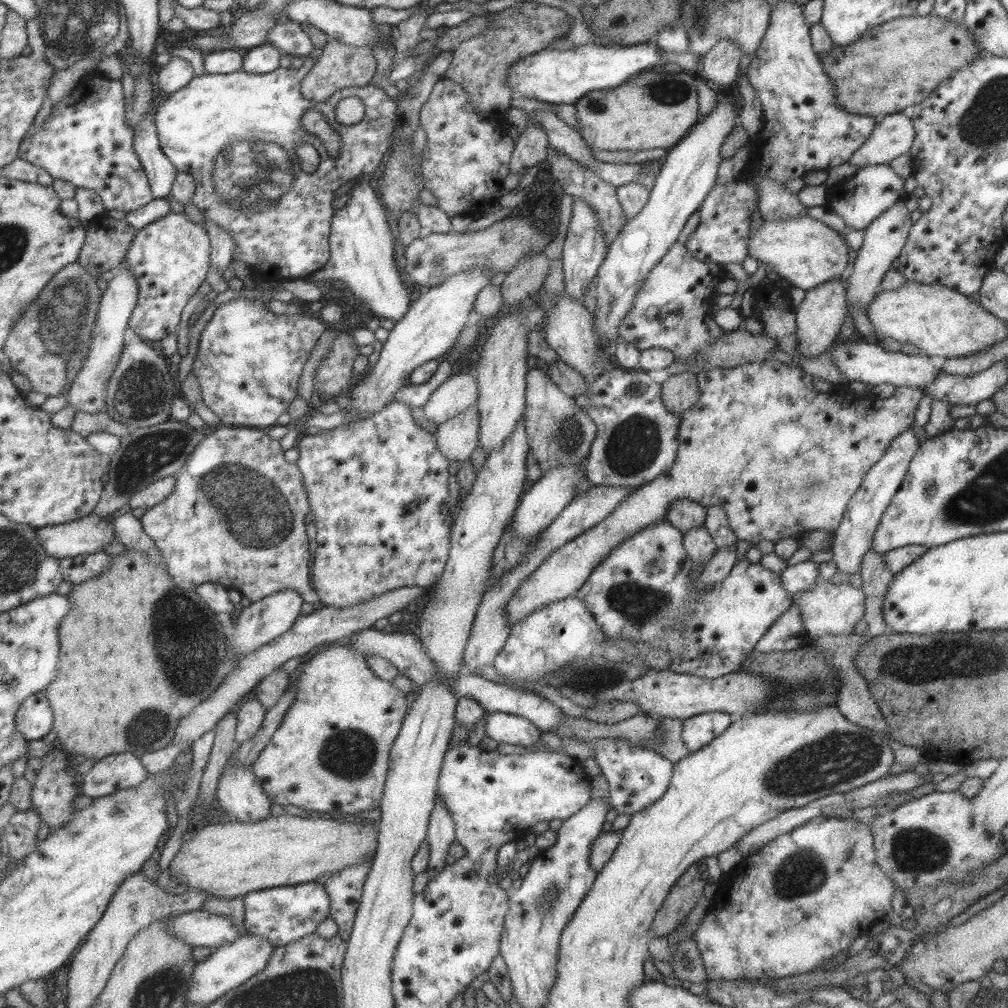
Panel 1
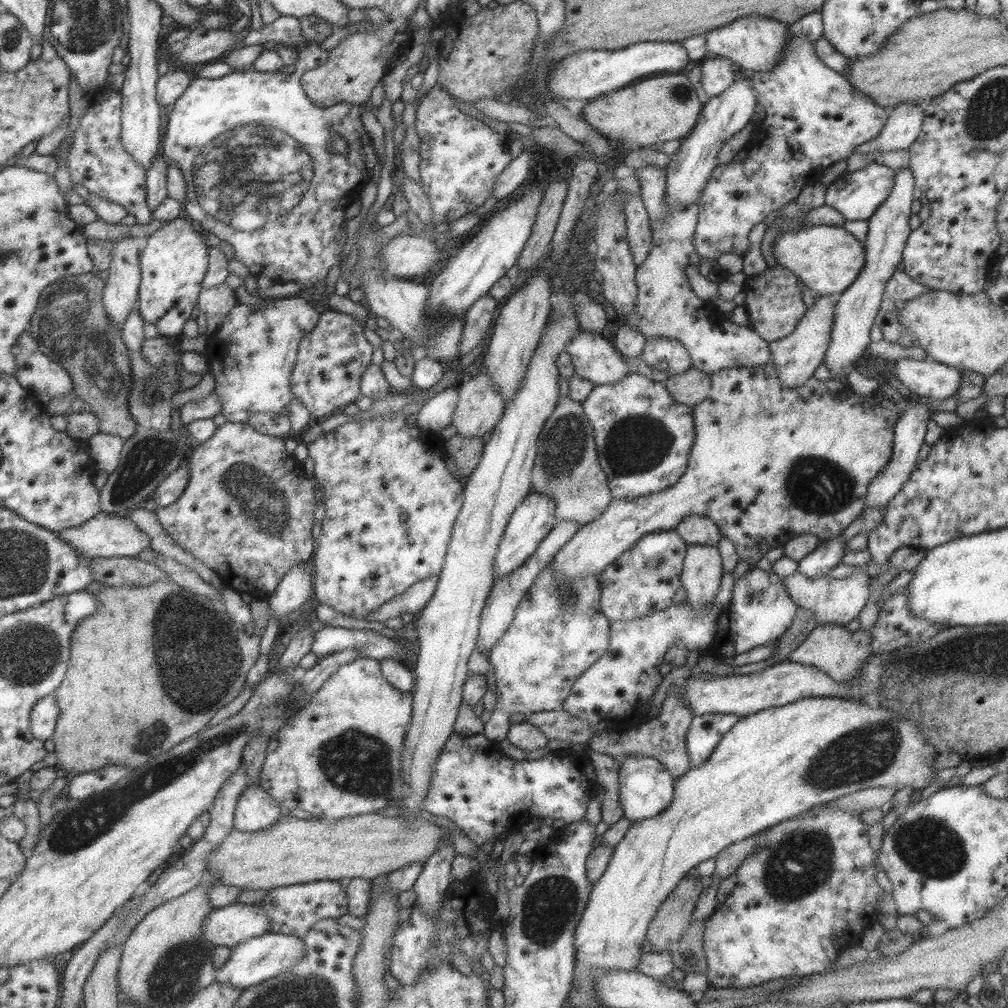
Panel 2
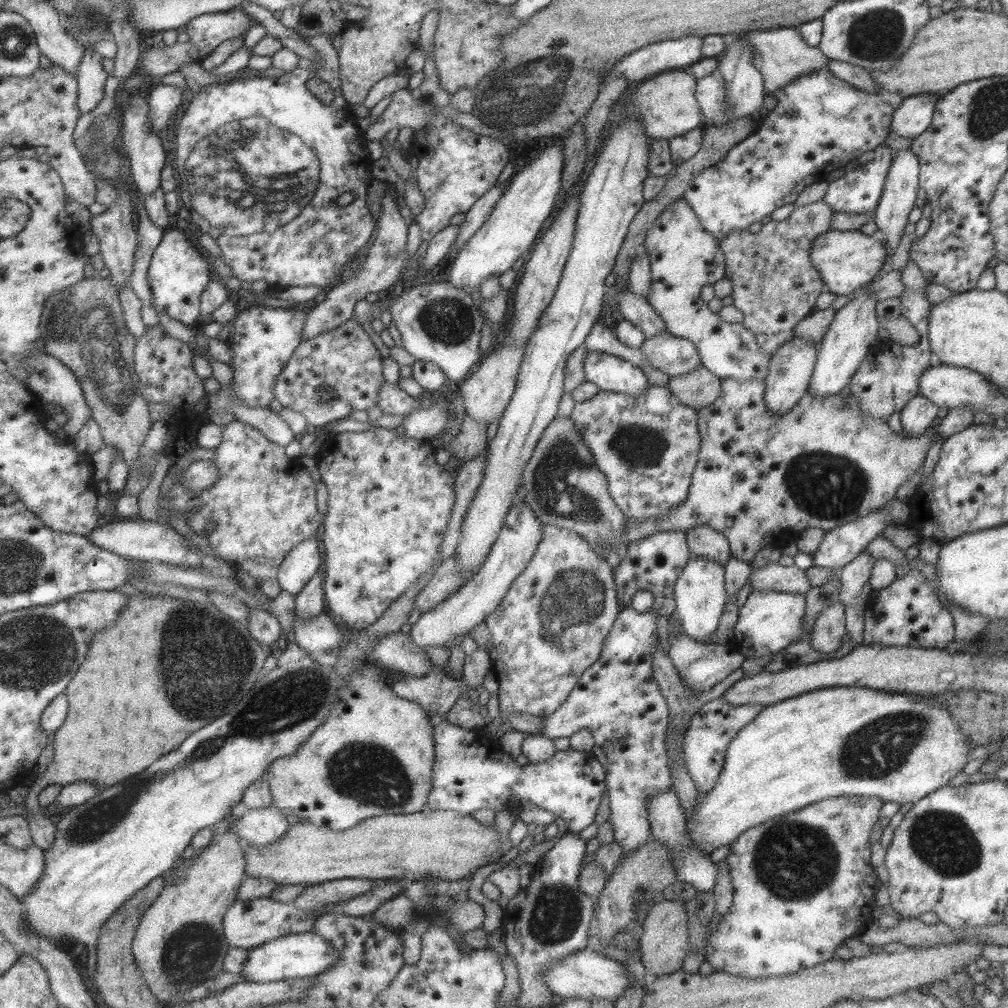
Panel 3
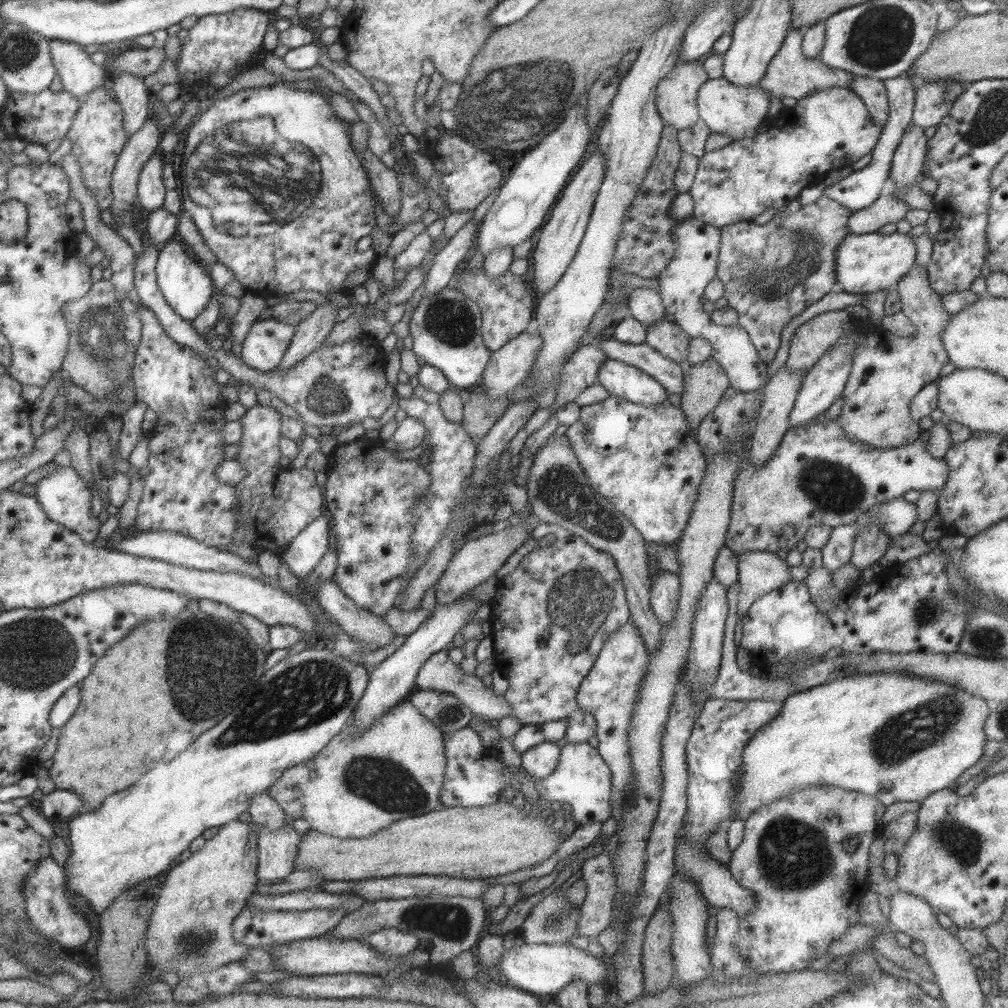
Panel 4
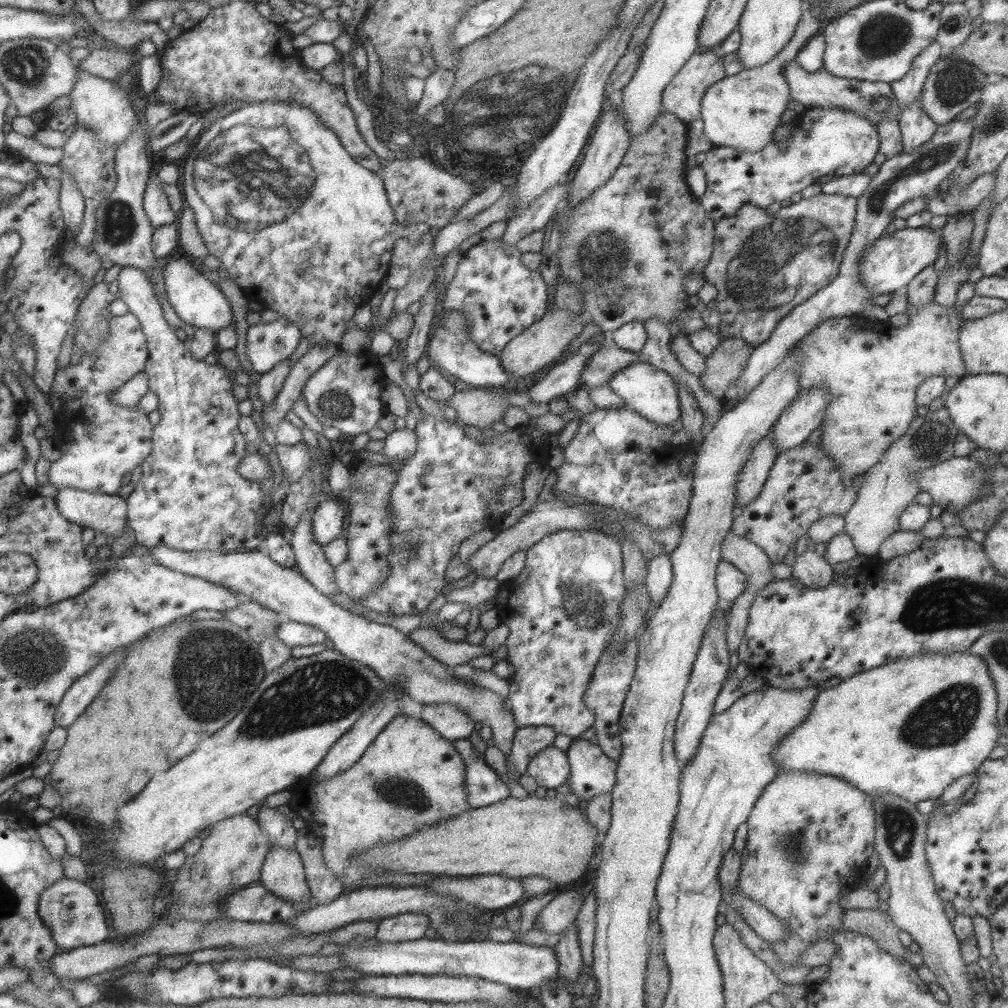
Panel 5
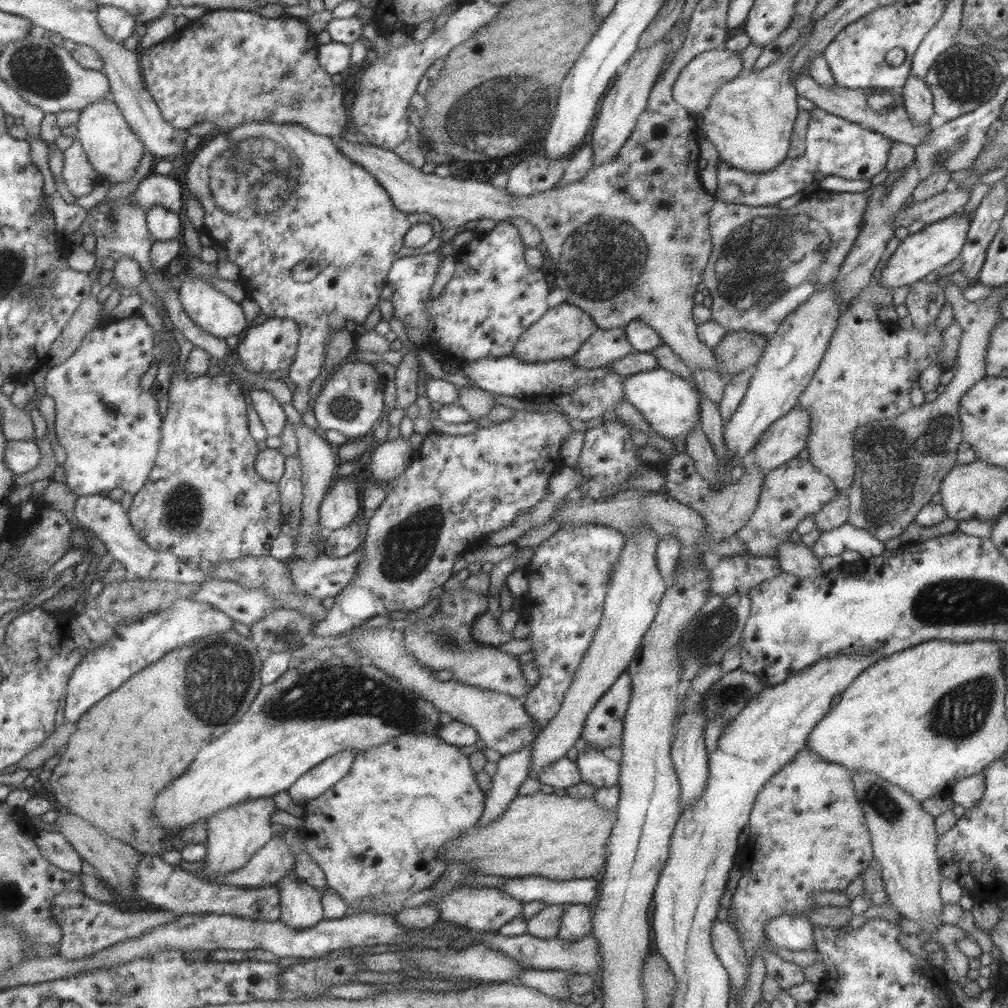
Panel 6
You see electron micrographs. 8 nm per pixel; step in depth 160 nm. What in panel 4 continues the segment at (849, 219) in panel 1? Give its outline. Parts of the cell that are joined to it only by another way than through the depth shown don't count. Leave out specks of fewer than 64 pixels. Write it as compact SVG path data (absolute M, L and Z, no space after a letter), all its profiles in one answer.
M905 72L895 78L883 81L886 99L888 100L888 117L881 127L873 150L871 150L871 161L863 168L853 171L848 176L823 189L823 195L844 206L847 210L856 211L869 206L879 196L882 187L888 183L893 154L895 154L896 146L899 144L904 130L911 120L915 96L914 90L917 86L917 83L911 80L913 80L912 76L908 76Z

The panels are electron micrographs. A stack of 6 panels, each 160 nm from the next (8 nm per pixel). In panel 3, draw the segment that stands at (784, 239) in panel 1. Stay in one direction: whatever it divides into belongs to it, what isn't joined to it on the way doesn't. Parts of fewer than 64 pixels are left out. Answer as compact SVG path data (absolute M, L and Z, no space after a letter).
M829 229L810 244L808 259L811 266L818 272L819 278L827 292L835 295L847 295L873 280L878 270L885 266L886 248L882 239L877 236L868 236L856 230Z

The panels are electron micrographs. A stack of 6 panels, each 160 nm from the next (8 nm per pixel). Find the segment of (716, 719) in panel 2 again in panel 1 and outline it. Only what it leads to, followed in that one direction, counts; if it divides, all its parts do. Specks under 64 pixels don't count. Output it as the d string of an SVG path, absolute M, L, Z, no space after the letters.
M719 711L704 712L682 719L682 741L690 751L699 750L710 740L719 736L733 719L733 716Z

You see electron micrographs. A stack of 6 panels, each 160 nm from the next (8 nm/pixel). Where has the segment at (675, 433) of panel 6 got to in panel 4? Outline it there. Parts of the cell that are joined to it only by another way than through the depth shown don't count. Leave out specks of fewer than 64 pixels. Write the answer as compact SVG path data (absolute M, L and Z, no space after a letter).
M607 359L599 366L597 383L608 395L636 405L656 405L667 400L666 391L659 382L619 360Z

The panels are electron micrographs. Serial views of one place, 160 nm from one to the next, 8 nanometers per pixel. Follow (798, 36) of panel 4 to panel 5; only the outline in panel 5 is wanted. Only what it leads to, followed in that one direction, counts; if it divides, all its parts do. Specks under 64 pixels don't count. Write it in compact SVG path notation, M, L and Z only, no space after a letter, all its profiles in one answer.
M795 59L786 62L786 65L782 68L782 75L786 78L785 82L789 89L790 98L801 102L805 108L821 107L830 109L833 107L840 107L840 109L847 109L852 113L864 116L875 126L879 121L882 121L883 116L881 116L879 112L873 111L871 107L872 100L876 100L879 96L887 98L889 92L891 92L891 87L886 82L839 78L828 73L825 69L807 72L799 66L799 63Z

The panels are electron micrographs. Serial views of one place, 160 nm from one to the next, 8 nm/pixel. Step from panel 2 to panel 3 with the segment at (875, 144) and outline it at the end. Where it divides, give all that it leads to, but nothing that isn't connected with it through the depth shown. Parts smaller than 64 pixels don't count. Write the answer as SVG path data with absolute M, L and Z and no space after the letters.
M923 92L902 98L899 106L893 109L890 118L890 132L893 132L895 136L901 136L901 138L914 139L916 136L919 136L919 134L930 125L935 101L937 101L940 96L941 93L937 92Z

